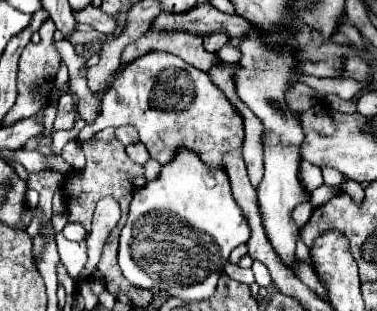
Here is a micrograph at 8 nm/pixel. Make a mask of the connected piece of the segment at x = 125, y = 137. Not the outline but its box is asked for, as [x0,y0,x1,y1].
[115,126,139,146]

